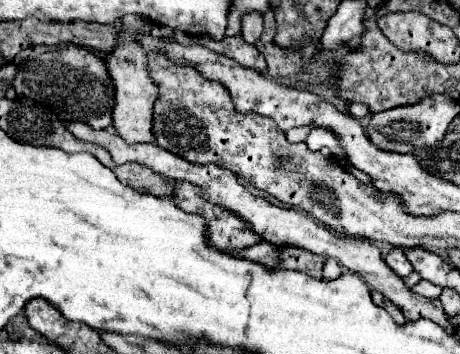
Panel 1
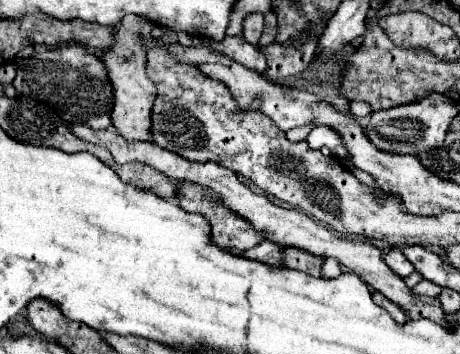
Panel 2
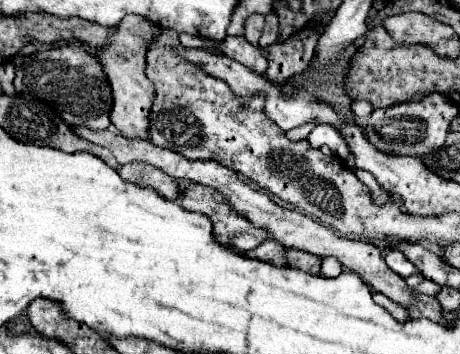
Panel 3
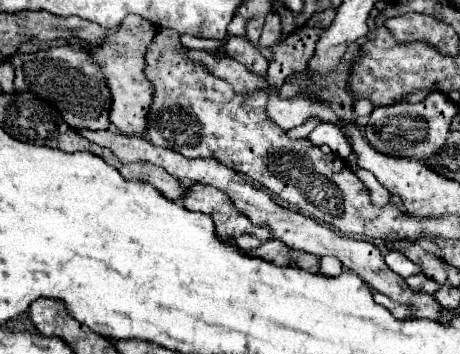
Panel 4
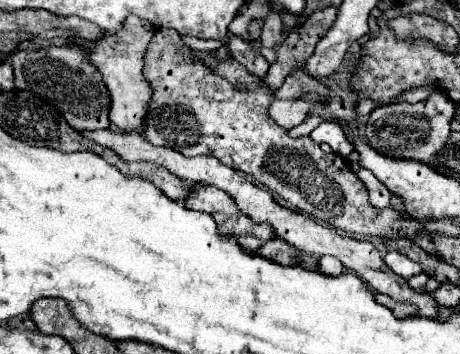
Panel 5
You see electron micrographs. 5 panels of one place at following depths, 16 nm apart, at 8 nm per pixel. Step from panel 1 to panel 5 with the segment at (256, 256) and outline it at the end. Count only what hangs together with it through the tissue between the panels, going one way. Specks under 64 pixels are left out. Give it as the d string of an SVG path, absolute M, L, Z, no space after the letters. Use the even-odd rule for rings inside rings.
M268 240L262 248L258 248L256 252L252 254L258 254L258 256L264 256L276 264L284 264L284 266L290 266L294 260L294 254L296 254L296 248L288 248L288 244L284 244L284 240Z

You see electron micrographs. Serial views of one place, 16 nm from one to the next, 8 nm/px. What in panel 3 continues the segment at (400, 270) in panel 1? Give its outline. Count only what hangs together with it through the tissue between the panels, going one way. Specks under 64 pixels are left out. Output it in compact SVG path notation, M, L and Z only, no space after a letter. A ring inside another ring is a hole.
M392 248L392 250L386 254L384 260L386 260L386 264L388 264L398 276L402 276L402 278L406 278L406 276L410 276L410 274L416 272L416 266L410 264L410 260L408 260L400 250L396 250L396 248Z

